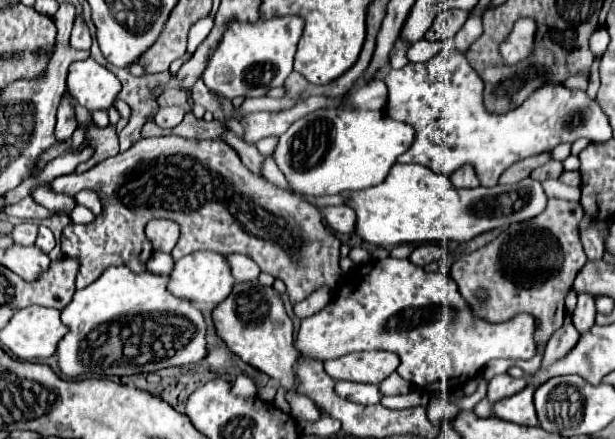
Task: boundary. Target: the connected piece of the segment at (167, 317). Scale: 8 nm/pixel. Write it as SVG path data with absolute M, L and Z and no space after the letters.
M108 267L90 287L76 291L72 301L62 309L62 323L68 327L68 333L56 349L60 371L72 379L80 375L136 375L200 361L206 355L204 317L186 299L174 297L166 289L166 283L168 277L148 271L132 273L126 267Z

